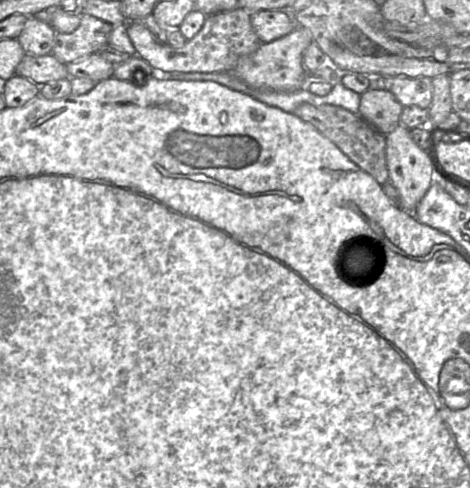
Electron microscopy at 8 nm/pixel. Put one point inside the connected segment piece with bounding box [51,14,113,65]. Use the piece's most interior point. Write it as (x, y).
(92, 34)

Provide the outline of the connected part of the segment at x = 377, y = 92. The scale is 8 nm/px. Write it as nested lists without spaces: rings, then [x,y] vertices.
[[[369,88],[361,94],[359,115],[384,135],[401,124],[404,106],[388,90]]]

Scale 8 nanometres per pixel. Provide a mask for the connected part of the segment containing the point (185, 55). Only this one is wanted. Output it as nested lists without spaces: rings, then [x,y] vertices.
[[[238,6],[230,11],[209,15],[201,30],[180,48],[160,44],[139,21],[127,21],[127,34],[134,45],[136,55],[145,60],[155,71],[232,72],[240,57],[255,52],[262,44],[252,27],[250,14]]]

